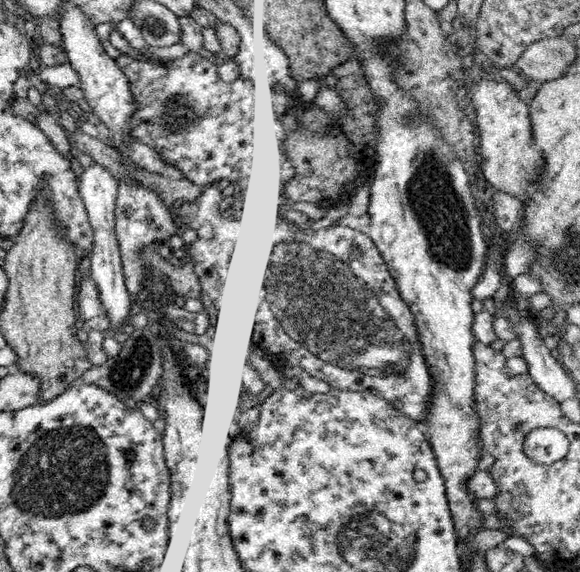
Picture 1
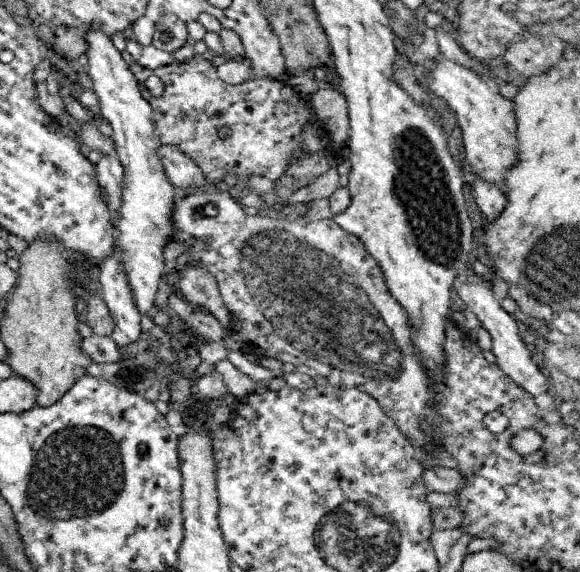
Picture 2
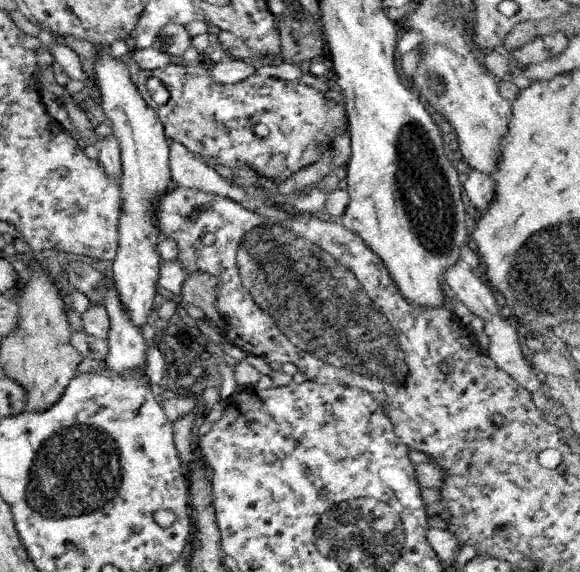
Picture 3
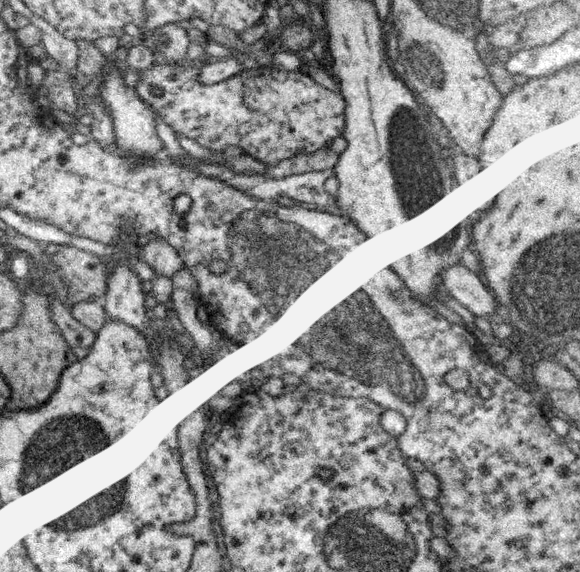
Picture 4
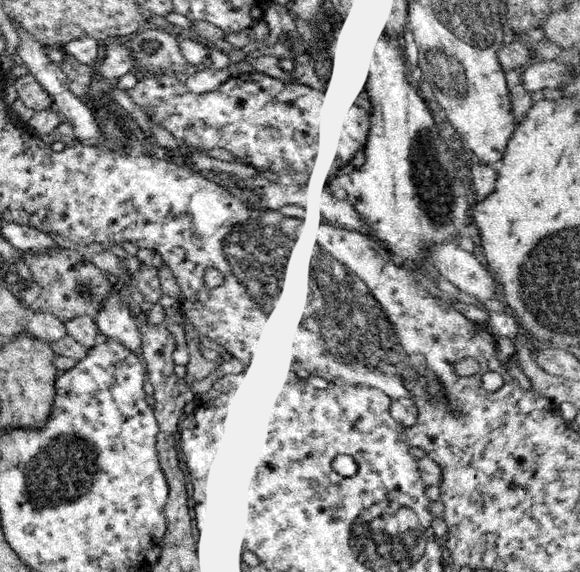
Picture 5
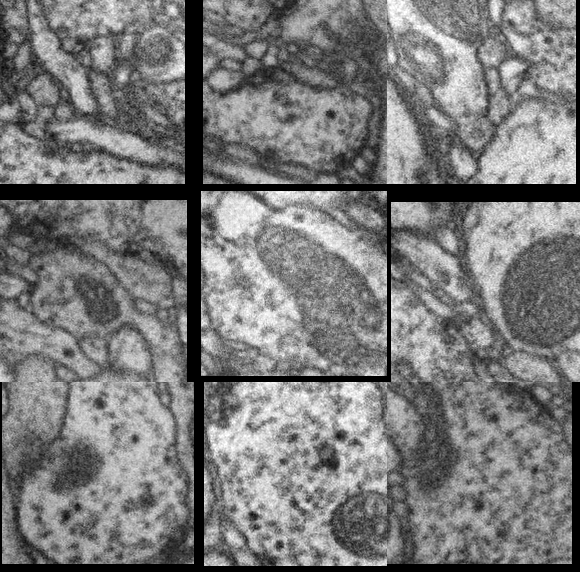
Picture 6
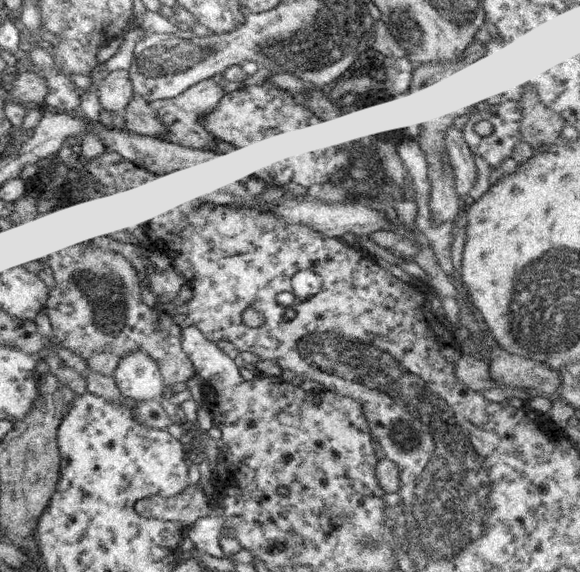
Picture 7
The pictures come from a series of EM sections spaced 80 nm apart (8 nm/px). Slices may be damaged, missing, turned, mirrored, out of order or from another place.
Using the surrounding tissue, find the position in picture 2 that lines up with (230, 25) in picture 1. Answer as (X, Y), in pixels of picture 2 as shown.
(233, 25)

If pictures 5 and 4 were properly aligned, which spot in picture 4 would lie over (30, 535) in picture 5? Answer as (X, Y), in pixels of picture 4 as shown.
(52, 551)

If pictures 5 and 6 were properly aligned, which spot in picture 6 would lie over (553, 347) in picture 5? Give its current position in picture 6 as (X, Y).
(533, 354)

